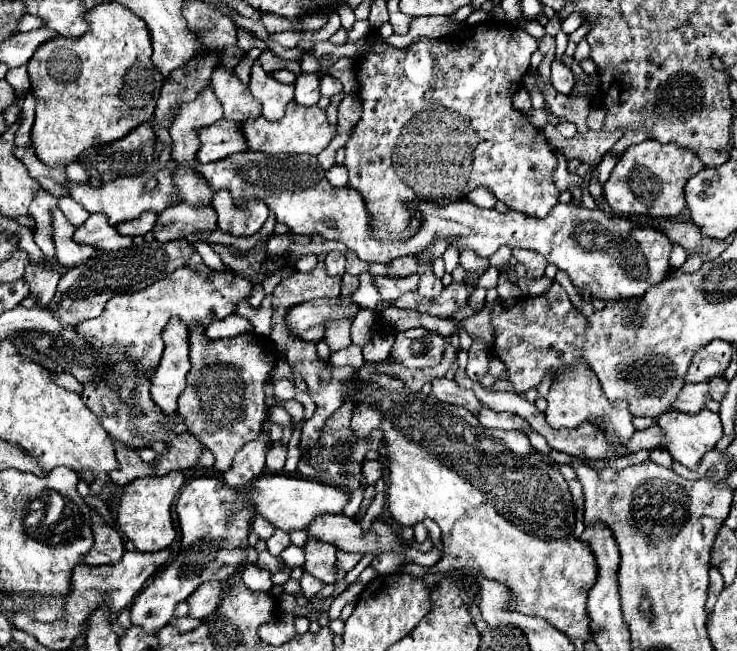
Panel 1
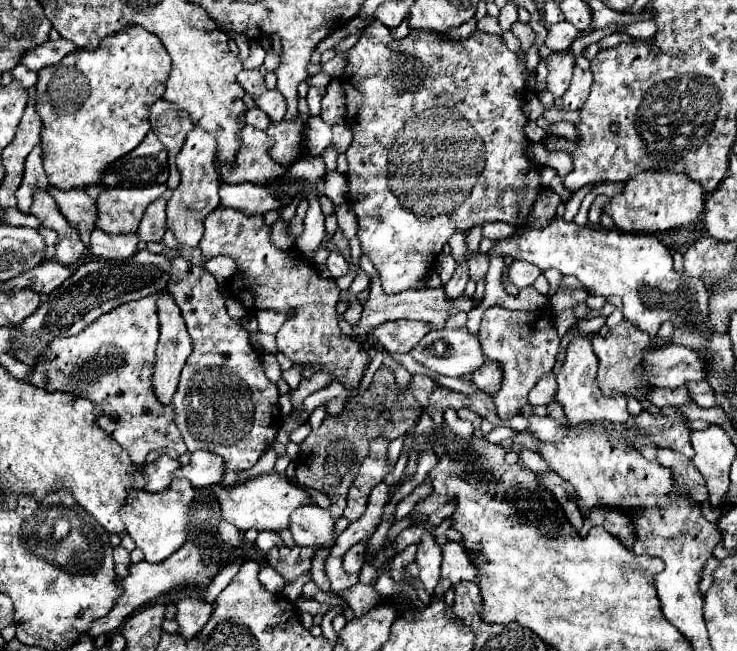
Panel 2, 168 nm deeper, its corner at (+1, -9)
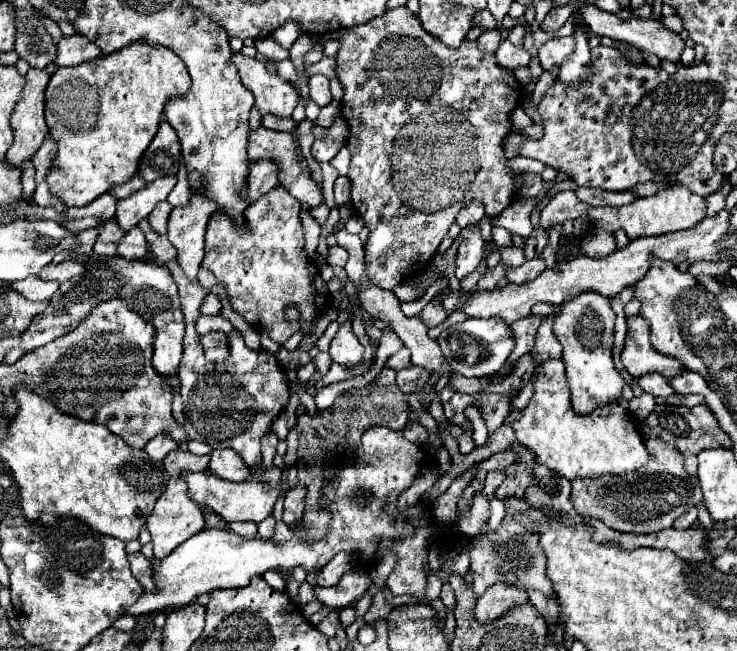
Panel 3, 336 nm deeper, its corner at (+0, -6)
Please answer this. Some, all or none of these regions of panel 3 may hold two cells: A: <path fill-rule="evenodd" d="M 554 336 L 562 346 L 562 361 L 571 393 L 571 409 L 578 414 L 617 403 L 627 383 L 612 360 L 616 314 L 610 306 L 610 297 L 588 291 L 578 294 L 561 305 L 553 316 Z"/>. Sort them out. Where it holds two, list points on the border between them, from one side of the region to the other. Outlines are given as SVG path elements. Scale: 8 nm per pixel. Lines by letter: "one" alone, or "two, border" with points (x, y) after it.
A: one

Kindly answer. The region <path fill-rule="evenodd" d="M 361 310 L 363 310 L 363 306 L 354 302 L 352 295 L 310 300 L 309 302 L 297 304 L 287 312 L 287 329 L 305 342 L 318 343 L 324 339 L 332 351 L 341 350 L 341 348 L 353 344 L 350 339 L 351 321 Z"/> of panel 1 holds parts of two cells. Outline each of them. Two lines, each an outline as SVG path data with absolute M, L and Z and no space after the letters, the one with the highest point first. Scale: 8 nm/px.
M352 295L310 300L287 312L287 329L305 342L318 343L324 339L327 322L352 321L361 310L363 306L354 302Z
M345 319L327 322L324 340L332 351L341 350L341 348L343 349L347 345L353 344L350 339L350 326L351 321Z

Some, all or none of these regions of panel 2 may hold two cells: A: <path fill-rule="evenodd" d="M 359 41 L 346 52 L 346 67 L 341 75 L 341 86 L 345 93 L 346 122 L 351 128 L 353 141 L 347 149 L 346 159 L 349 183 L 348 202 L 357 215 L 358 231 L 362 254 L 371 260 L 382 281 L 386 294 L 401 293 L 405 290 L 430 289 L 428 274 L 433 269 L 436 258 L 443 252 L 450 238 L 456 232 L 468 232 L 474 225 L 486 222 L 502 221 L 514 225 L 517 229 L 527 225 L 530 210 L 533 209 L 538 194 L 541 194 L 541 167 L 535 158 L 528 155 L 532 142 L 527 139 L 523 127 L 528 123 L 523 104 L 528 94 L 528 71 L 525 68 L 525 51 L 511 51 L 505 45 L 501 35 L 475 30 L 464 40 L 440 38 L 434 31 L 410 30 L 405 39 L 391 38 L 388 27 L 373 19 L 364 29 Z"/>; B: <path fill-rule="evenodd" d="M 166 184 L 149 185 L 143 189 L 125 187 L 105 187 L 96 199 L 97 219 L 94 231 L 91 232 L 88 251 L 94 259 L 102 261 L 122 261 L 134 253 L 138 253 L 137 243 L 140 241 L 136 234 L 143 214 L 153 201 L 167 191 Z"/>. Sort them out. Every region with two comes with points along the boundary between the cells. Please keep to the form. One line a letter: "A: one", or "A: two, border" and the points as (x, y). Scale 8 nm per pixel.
A: one
B: two, border (96, 228), (112, 234), (135, 233)

